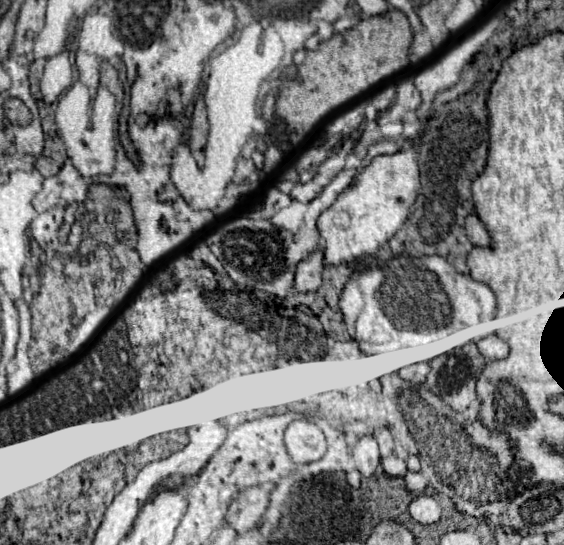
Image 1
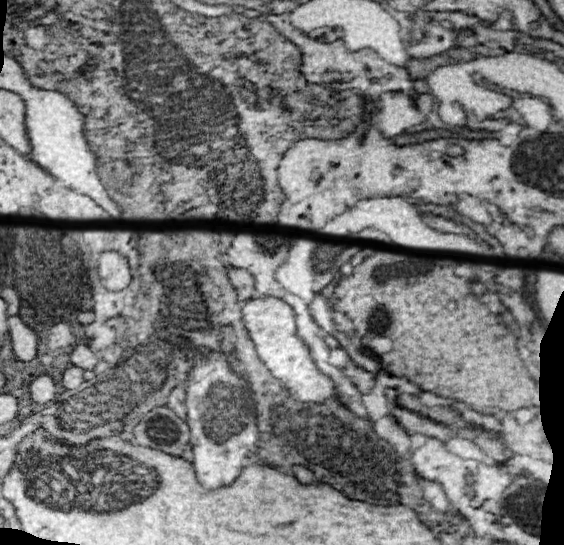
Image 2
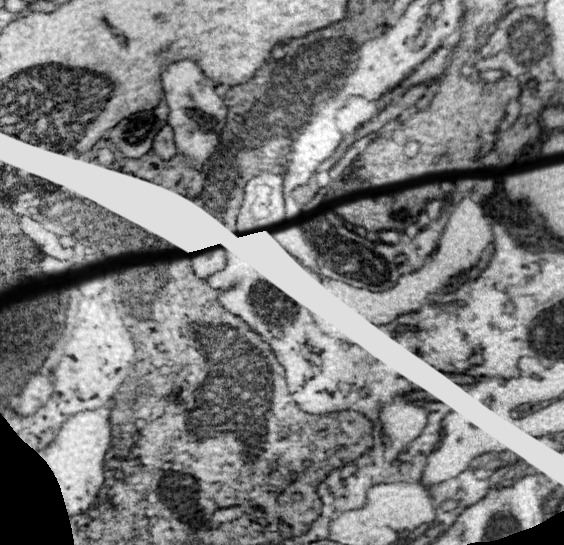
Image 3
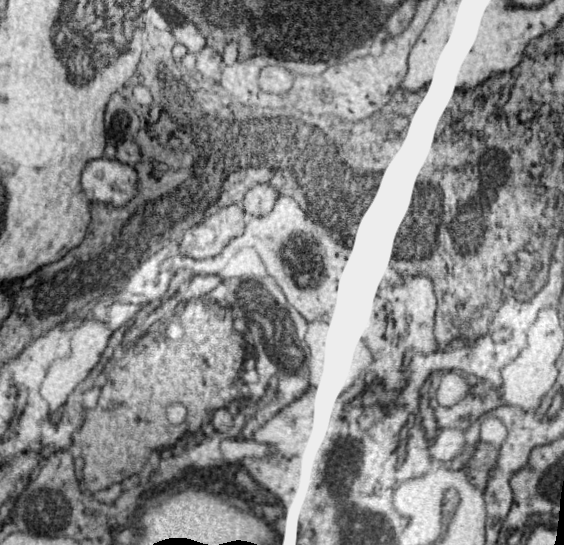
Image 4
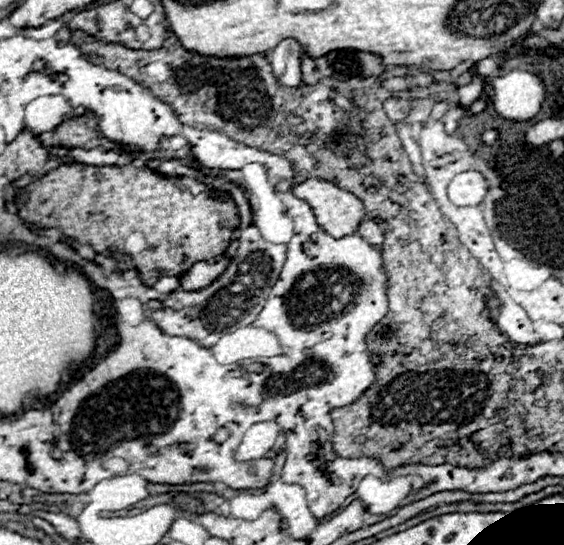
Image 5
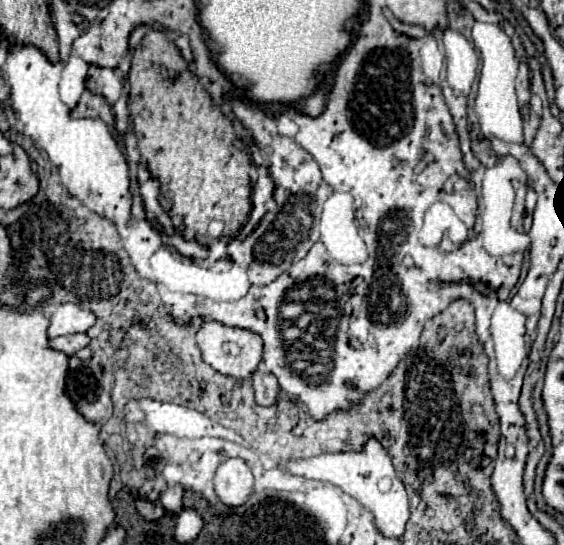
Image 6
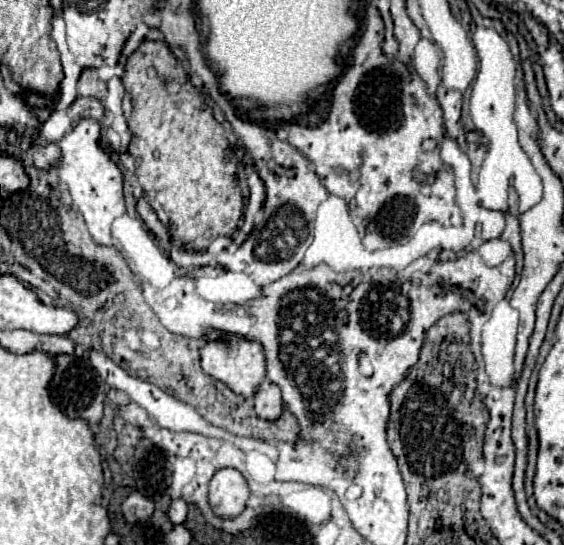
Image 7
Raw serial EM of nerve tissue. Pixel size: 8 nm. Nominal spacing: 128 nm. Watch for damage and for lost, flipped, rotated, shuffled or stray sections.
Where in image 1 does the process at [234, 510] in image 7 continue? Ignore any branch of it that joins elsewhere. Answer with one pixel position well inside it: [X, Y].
[304, 442]

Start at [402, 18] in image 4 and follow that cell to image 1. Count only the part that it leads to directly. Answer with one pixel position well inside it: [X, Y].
[247, 512]

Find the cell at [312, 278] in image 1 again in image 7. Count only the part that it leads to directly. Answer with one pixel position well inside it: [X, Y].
[267, 402]

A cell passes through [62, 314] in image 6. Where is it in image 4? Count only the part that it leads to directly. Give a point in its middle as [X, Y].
[104, 180]

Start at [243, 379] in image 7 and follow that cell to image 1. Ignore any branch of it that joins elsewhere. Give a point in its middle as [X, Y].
[362, 218]

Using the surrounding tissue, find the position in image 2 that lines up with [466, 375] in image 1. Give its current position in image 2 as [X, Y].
[160, 441]

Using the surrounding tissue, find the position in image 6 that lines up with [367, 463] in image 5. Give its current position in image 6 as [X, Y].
[485, 316]

